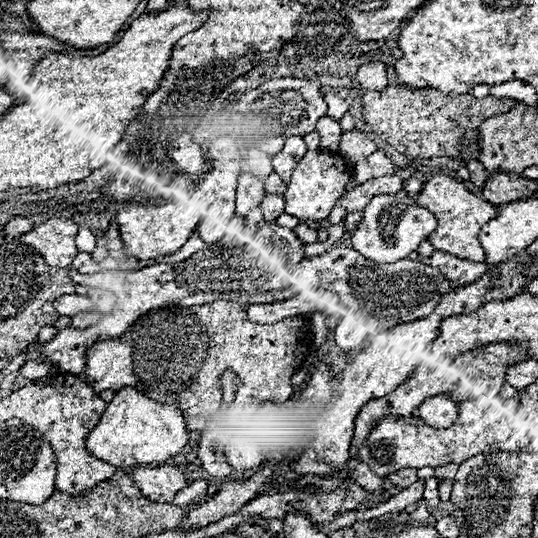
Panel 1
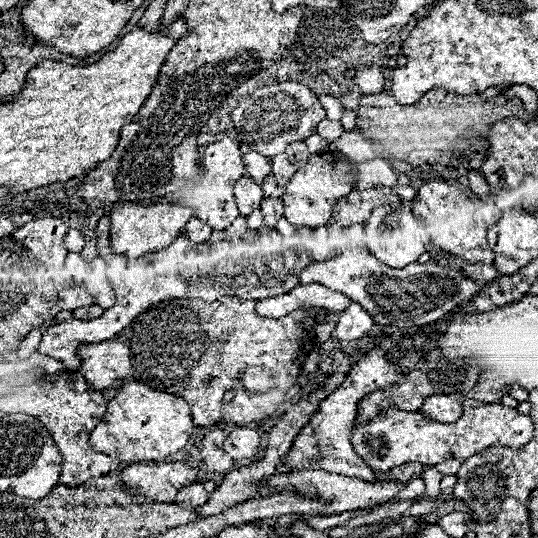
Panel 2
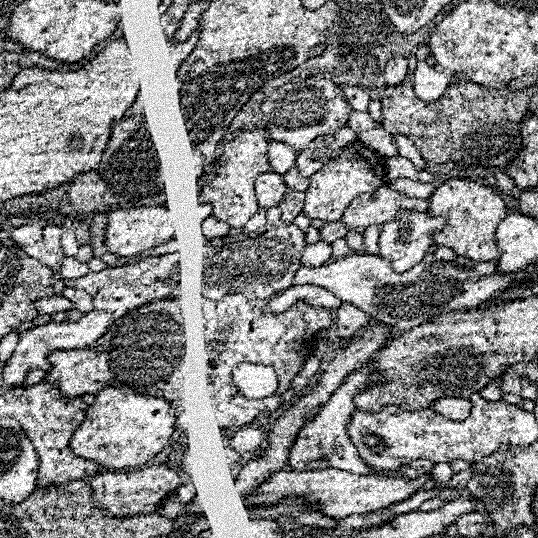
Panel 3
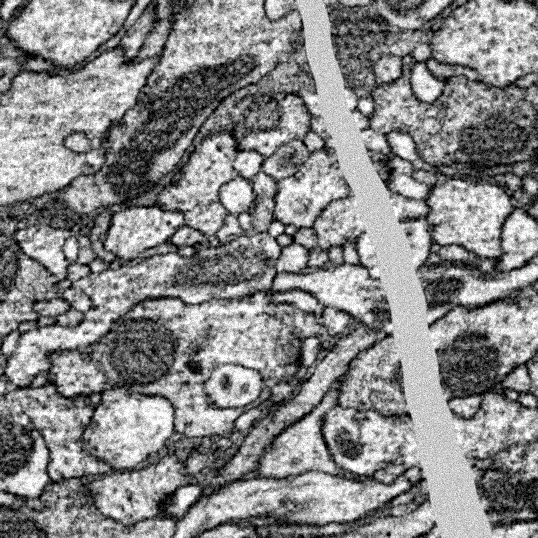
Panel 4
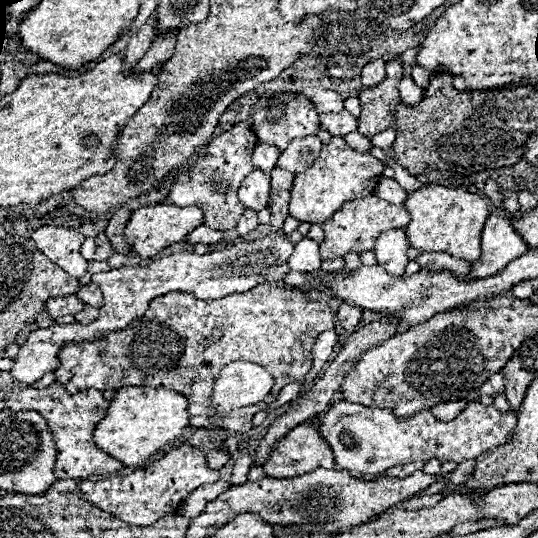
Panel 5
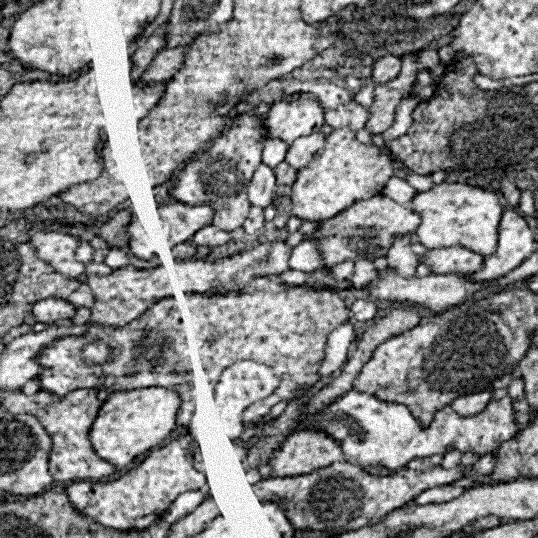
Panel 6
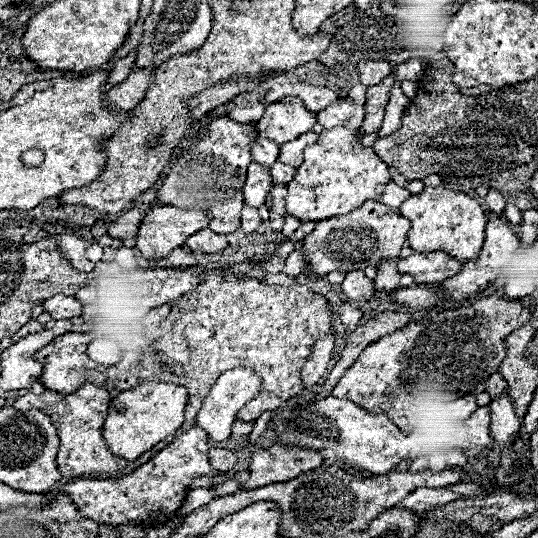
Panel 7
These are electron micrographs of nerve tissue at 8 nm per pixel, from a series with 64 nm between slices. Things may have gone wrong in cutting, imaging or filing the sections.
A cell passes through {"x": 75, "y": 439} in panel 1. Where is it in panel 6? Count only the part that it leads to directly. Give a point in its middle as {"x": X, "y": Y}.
{"x": 73, "y": 458}

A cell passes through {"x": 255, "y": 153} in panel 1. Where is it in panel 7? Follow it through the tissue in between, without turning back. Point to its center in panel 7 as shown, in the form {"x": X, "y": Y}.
{"x": 266, "y": 152}

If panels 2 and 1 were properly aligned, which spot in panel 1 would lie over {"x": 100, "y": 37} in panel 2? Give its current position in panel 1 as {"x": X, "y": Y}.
{"x": 101, "y": 32}

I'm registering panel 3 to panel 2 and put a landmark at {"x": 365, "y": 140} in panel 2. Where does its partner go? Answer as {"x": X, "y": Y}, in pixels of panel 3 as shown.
{"x": 391, "y": 135}

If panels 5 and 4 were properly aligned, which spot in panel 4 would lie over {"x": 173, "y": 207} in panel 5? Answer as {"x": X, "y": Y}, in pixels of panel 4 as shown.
{"x": 156, "y": 211}

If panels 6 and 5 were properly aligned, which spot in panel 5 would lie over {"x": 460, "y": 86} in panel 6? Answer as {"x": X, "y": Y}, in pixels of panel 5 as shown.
{"x": 442, "y": 92}

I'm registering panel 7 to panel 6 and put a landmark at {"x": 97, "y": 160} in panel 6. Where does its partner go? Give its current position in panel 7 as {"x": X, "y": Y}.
{"x": 107, "y": 157}

